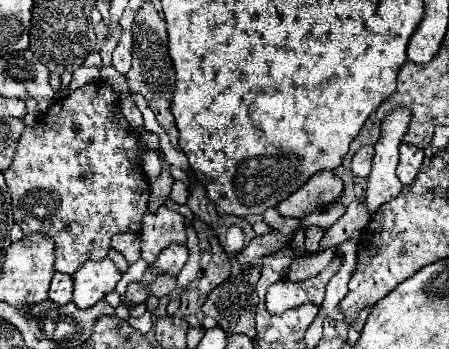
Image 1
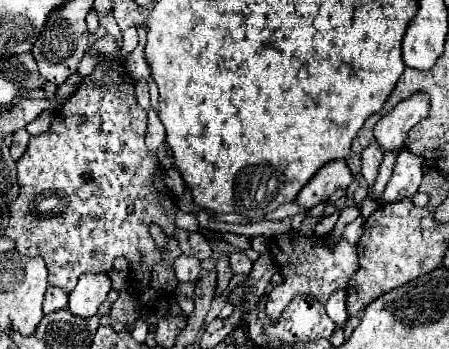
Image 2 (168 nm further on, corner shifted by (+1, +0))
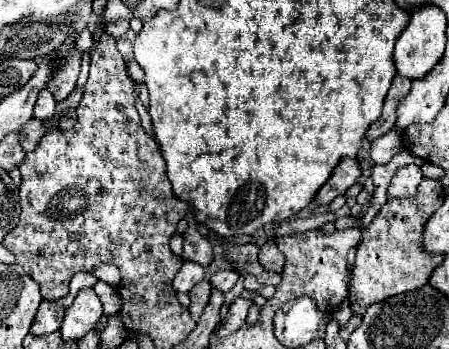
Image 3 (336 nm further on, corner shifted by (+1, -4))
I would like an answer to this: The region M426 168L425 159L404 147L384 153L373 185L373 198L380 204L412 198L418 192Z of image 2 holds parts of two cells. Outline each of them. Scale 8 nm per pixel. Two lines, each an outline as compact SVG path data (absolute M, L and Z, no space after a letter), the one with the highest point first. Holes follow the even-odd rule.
M404 147L397 148L395 151L388 151L384 153L382 163L380 163L379 171L377 173L376 183L373 185L372 195L376 201L379 200L380 194L384 192L384 188L386 187L386 184L388 184L392 175L394 164L403 148Z
M403 148L394 164L390 180L377 202L391 204L412 198L418 192L426 168L425 159Z

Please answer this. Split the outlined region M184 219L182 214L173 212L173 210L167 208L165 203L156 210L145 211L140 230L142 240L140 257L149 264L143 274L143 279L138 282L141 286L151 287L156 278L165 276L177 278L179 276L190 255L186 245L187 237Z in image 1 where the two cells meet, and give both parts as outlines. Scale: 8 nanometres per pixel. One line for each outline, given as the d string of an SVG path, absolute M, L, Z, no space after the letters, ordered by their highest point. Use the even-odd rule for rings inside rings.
M162 204L156 210L145 211L140 230L140 257L153 263L161 250L169 244L184 244L187 241L184 216Z
M186 243L169 244L168 247L161 250L160 255L156 256L156 260L153 263L148 264L143 274L143 279L138 283L143 287L151 287L156 278L165 276L177 278L187 259L189 259L189 255Z

